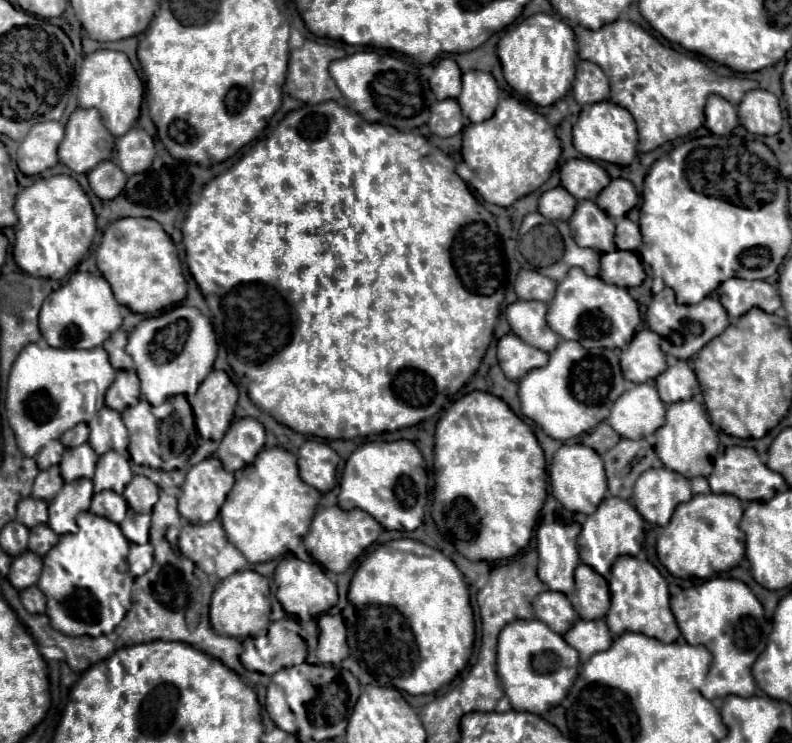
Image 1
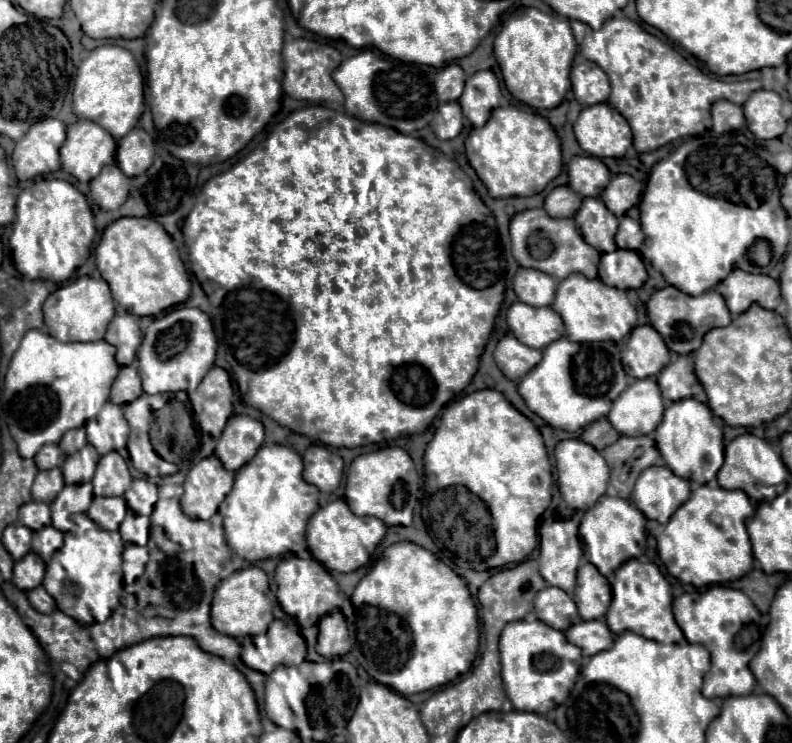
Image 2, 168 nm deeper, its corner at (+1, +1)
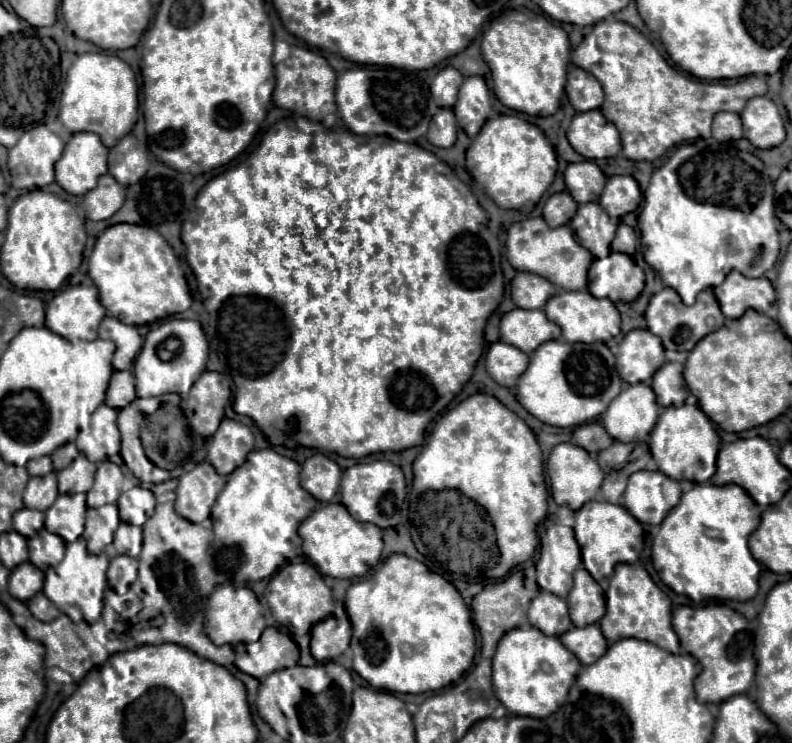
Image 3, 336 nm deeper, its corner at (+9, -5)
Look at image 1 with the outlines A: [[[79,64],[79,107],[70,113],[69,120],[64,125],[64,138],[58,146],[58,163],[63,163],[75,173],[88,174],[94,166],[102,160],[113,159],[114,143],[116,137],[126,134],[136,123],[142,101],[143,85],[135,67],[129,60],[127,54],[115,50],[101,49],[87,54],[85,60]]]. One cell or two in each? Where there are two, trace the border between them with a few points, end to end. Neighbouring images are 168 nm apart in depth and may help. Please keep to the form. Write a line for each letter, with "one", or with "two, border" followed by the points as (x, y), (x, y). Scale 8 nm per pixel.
A: two, border (79, 107), (95, 108), (104, 127), (115, 137)

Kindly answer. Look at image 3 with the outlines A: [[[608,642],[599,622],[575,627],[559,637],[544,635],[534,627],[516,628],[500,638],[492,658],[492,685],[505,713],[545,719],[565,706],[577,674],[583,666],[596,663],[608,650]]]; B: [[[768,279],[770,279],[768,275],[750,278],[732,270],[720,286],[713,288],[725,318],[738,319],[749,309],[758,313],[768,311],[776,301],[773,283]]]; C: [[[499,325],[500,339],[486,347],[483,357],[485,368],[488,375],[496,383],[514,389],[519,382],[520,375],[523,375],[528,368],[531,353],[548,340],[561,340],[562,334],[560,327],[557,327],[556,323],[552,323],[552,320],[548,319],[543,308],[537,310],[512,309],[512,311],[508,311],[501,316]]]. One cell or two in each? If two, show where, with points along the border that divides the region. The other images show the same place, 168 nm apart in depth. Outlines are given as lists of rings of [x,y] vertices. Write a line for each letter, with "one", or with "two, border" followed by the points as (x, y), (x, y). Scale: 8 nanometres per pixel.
A: two, border (559, 637), (559, 640), (577, 658), (582, 666)
B: one
C: two, border (499, 340), (523, 350), (529, 356)

